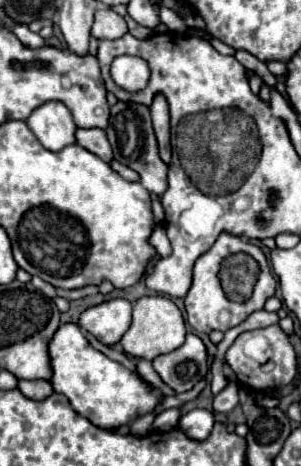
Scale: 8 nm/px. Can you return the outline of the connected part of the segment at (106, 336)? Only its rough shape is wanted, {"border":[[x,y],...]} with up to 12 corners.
{"border":[[121,297],[89,307],[79,327],[105,345],[131,325],[131,303]]}

